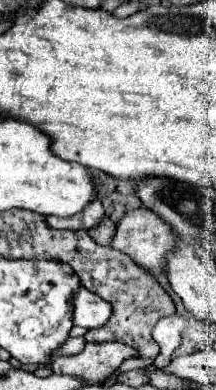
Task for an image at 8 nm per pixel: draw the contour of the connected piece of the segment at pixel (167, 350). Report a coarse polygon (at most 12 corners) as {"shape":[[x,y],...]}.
{"shape":[[178,314],[156,322],[152,336],[160,346],[156,366],[166,366],[180,346],[188,318]]}

